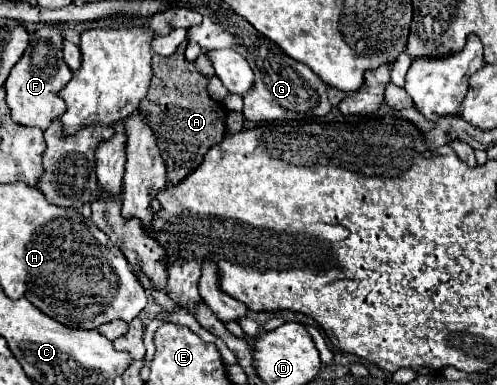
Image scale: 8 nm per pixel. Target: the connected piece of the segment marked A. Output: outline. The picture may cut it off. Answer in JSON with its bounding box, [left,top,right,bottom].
[139,44,227,186]

